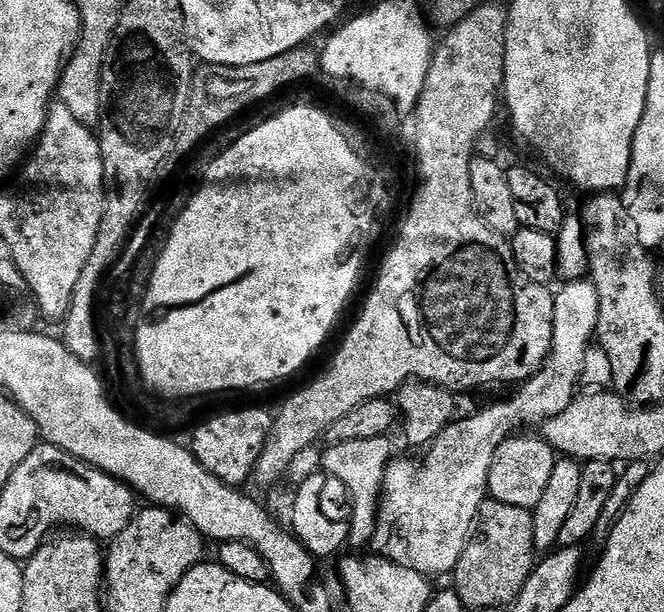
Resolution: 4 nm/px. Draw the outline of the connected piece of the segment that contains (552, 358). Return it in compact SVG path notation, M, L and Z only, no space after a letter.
M581 280L576 282L565 283L562 286L562 290L553 297L550 311L552 314L552 352L548 357L546 363L543 367L539 369L531 377L531 379L525 381L521 386L515 391L517 392L512 398L504 401L498 402L492 406L488 406L482 409L480 412L468 416L466 418L459 417L452 421L440 435L437 436L435 441L430 445L430 447L423 453L424 461L421 464L415 464L412 460L400 460L400 458L393 459L392 463L388 465L386 470L386 478L384 479L384 490L382 493L382 499L380 501L380 517L376 523L376 534L374 537L374 548L379 555L388 557L389 560L394 561L395 564L407 564L408 567L413 568L416 572L421 572L423 576L429 578L435 578L435 576L444 576L447 574L455 573L456 564L462 558L462 554L466 550L468 541L473 539L474 529L478 524L478 517L480 515L480 508L485 502L486 493L488 491L488 471L490 470L490 462L494 462L494 450L498 450L498 446L502 442L509 439L513 435L517 435L525 430L532 430L541 427L546 421L554 419L558 414L562 414L568 406L570 406L576 399L578 391L576 391L576 386L578 380L584 370L584 364L586 362L586 356L588 354L588 344L595 339L595 334L598 324L598 292L597 288L592 284L590 280Z

